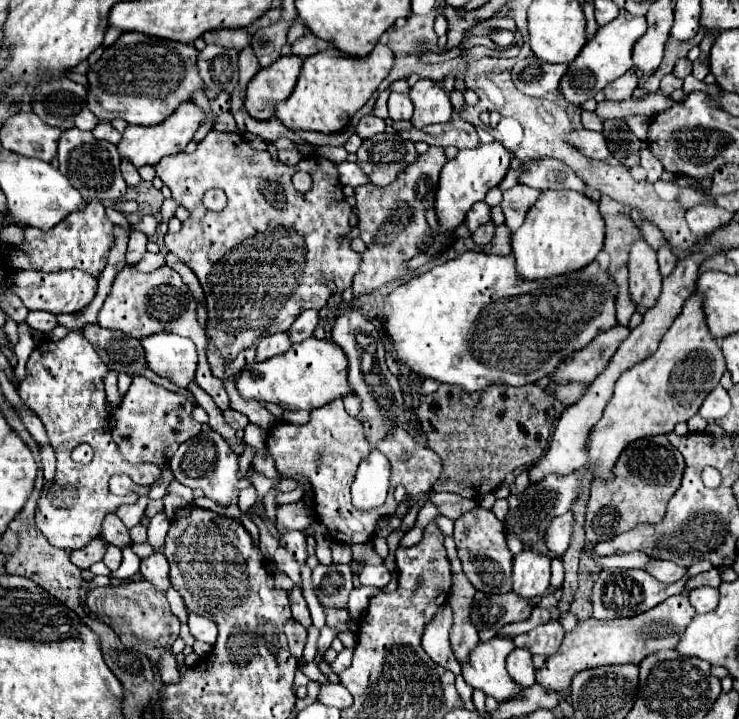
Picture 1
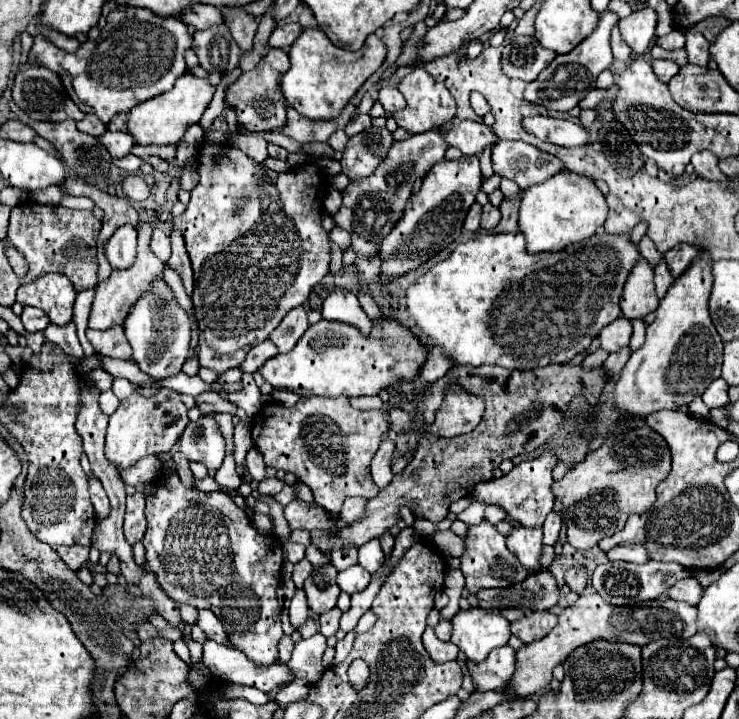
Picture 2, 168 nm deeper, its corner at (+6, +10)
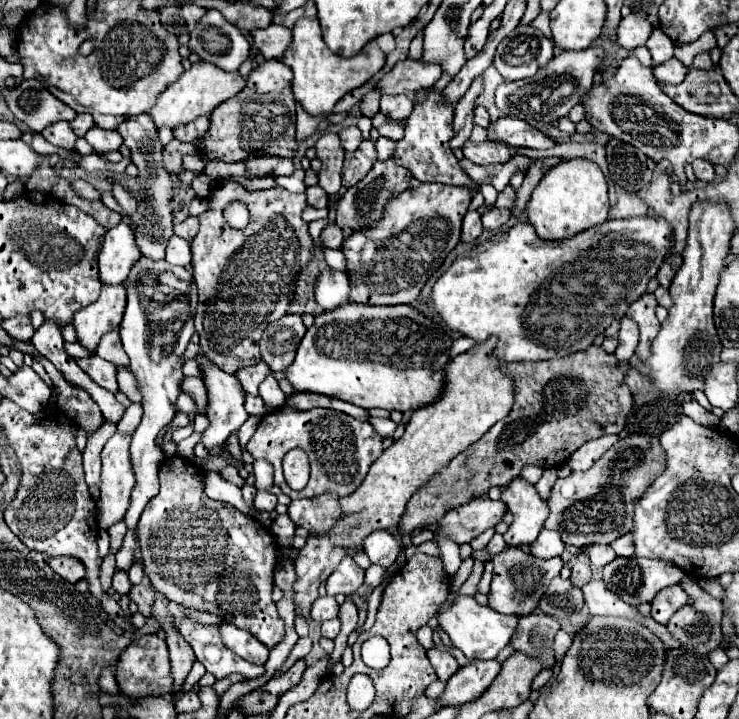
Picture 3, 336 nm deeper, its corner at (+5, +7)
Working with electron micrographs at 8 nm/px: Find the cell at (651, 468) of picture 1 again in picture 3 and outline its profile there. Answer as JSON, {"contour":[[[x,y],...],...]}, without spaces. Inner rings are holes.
{"contour":[[[632,434],[628,438],[622,438],[616,442],[590,470],[586,472],[572,472],[568,478],[558,478],[552,496],[548,500],[550,516],[544,522],[544,528],[556,530],[562,536],[564,544],[572,546],[586,546],[586,544],[610,544],[618,536],[632,530],[632,516],[634,516],[634,504],[640,500],[640,496],[646,492],[646,488],[660,476],[660,472],[666,468],[666,456],[664,448],[658,444],[658,438],[648,434]]]}

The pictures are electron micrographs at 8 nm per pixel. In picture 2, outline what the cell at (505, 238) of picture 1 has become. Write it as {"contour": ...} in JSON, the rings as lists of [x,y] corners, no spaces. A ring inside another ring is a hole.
{"contour":[[[515,195],[513,199],[503,199],[499,211],[501,211],[501,221],[499,225],[493,229],[493,233],[513,233],[519,231],[517,227],[517,211],[519,211],[519,201],[521,195]]]}

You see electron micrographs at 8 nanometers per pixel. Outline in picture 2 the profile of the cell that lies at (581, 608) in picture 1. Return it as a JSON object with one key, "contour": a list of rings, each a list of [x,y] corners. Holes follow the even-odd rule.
{"contour":[[[571,567],[565,573],[565,583],[569,585],[571,591],[581,595],[585,591],[585,587],[587,587],[587,571],[585,571],[585,567]]]}

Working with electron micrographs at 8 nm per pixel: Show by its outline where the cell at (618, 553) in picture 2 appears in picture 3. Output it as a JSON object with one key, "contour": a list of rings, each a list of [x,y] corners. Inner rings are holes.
{"contour":[[[590,544],[590,546],[582,548],[582,554],[590,560],[590,564],[600,566],[600,568],[606,566],[608,562],[612,562],[614,558],[618,558],[610,546],[602,546],[602,544],[594,544],[594,546]]]}

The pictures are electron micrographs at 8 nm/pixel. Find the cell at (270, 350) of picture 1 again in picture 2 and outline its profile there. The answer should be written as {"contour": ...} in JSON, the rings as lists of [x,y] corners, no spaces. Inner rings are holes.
{"contour":[[[265,339],[263,343],[259,343],[259,345],[249,349],[247,359],[241,363],[239,369],[245,371],[245,373],[255,373],[267,359],[271,359],[275,355],[277,355],[277,347],[269,339]]]}

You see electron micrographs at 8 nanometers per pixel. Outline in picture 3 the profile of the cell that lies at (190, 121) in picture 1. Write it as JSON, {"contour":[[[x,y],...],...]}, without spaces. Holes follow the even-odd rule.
{"contour":[[[196,62],[192,64],[190,70],[186,70],[178,82],[174,82],[156,102],[156,106],[150,110],[150,116],[154,118],[154,124],[158,128],[162,126],[170,126],[176,128],[180,124],[188,124],[194,122],[198,116],[210,116],[212,110],[226,102],[228,98],[236,96],[242,88],[246,86],[246,78],[242,78],[238,72],[222,72],[218,68],[214,68],[214,64],[210,62]]]}

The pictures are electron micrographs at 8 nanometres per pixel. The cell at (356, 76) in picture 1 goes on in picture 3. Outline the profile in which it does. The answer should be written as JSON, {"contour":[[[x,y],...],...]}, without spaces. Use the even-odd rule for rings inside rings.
{"contour":[[[300,18],[296,26],[292,28],[292,44],[286,48],[282,62],[292,68],[294,82],[292,92],[294,98],[302,104],[302,108],[312,116],[326,116],[332,112],[334,104],[354,88],[368,82],[386,62],[386,54],[378,48],[376,40],[368,42],[356,56],[344,58],[328,50],[328,46],[322,40],[318,18]]]}

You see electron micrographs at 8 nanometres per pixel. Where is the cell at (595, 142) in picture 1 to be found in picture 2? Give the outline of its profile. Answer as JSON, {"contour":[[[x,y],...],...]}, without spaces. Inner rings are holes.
{"contour":[[[525,117],[525,129],[541,141],[549,141],[561,147],[581,147],[589,143],[589,131],[573,121],[553,119],[553,117]]]}

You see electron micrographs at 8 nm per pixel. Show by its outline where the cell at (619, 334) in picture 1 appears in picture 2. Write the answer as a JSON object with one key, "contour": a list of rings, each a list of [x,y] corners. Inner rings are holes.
{"contour":[[[625,317],[615,319],[605,329],[601,329],[601,335],[599,335],[601,349],[605,349],[605,351],[619,351],[621,347],[625,347],[629,343],[631,331],[633,329],[631,329],[629,319],[625,319]]]}

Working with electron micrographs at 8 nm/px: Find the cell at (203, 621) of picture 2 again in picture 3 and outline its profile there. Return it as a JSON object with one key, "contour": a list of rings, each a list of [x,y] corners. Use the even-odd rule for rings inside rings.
{"contour":[[[226,622],[226,624],[220,626],[220,634],[222,634],[224,644],[232,652],[236,652],[238,656],[242,656],[244,660],[248,660],[252,664],[258,664],[258,666],[264,666],[266,664],[270,650],[258,638],[254,638],[250,632],[240,630],[234,624],[228,624]]]}

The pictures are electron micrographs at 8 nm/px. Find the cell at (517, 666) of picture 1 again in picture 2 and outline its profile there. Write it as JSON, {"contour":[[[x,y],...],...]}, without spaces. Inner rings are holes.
{"contour":[[[509,645],[493,649],[483,663],[469,663],[469,671],[477,691],[501,689],[515,673],[515,649]]]}

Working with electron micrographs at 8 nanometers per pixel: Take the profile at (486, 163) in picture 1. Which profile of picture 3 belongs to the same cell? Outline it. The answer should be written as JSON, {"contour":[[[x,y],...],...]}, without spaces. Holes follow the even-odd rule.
{"contour":[[[420,184],[390,198],[382,220],[374,228],[350,234],[340,248],[350,276],[350,302],[370,306],[412,304],[428,278],[460,242],[460,226],[470,200],[470,188],[444,184]]]}

